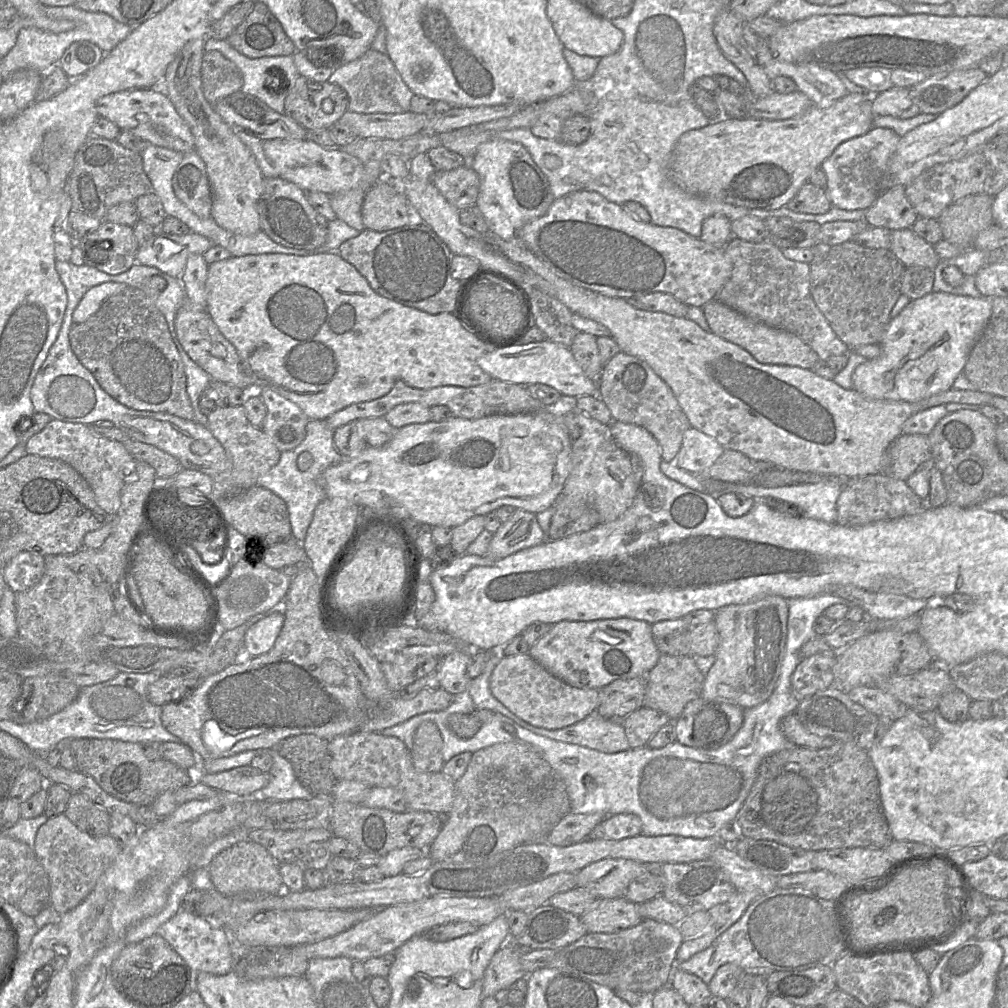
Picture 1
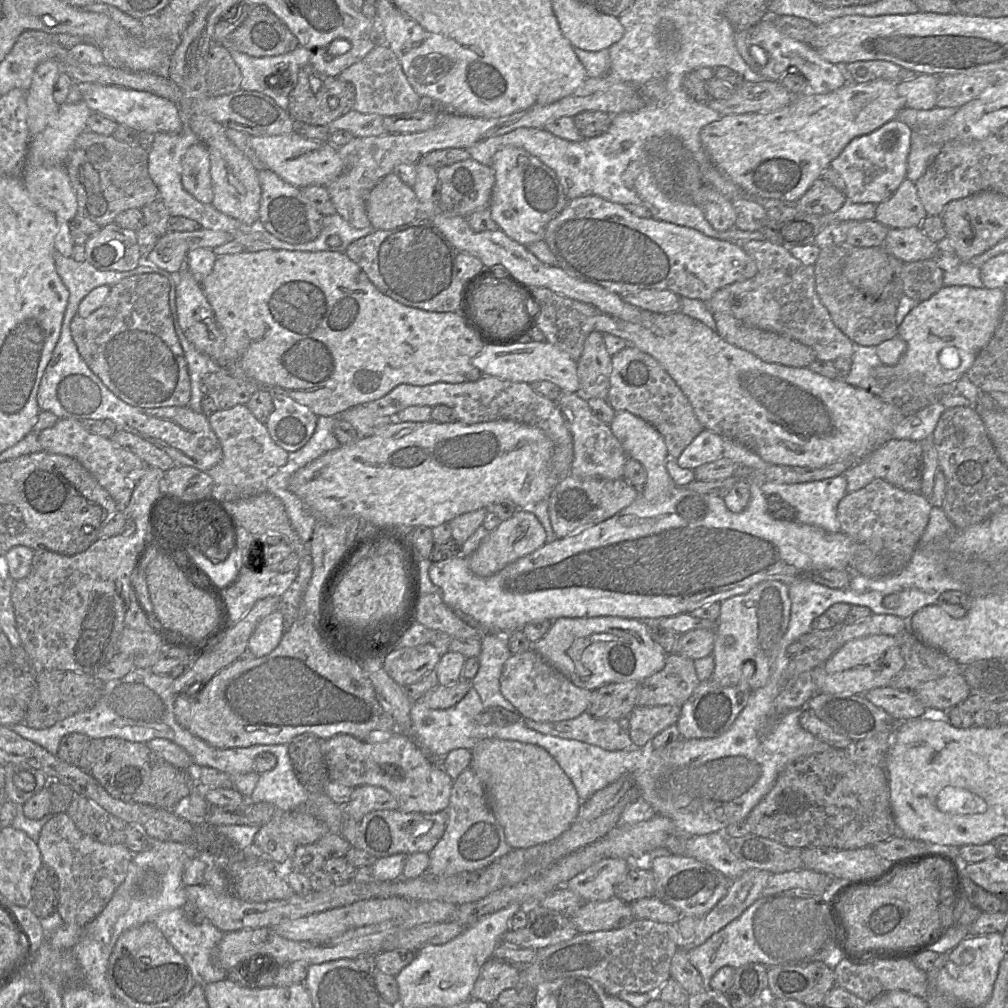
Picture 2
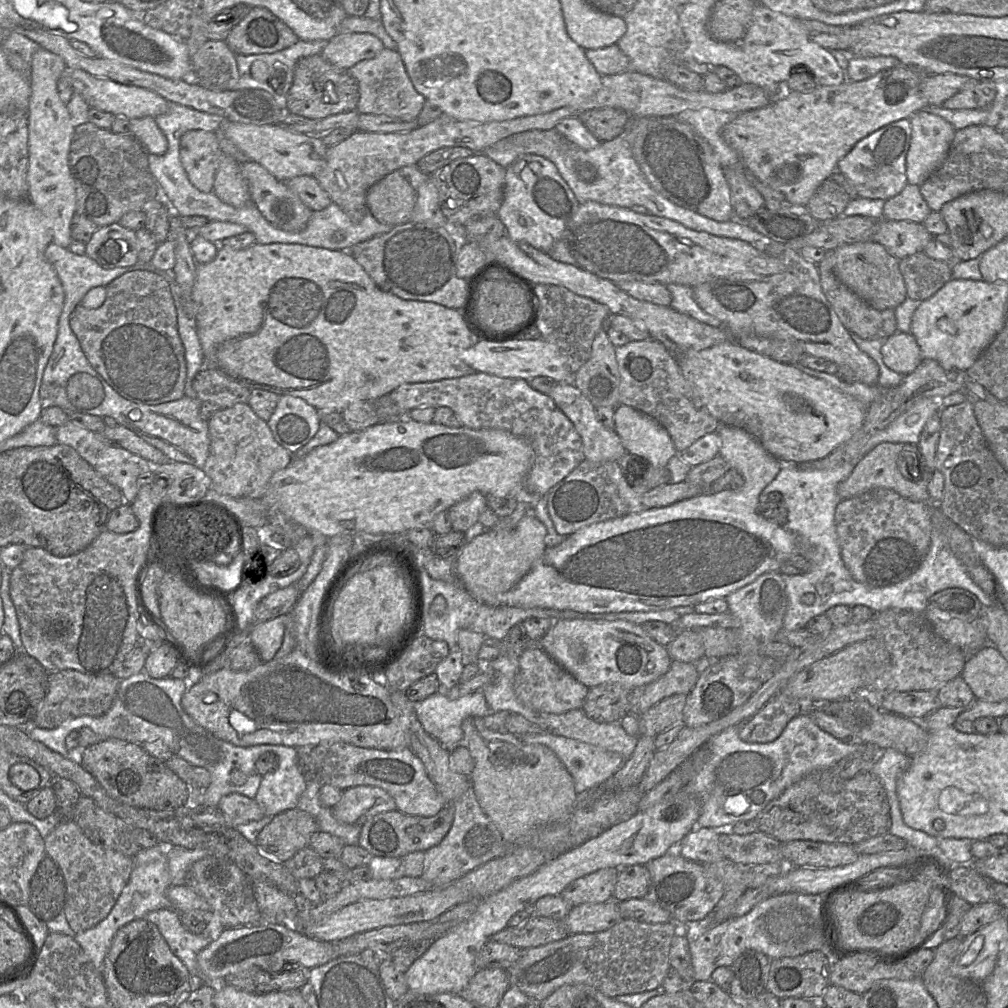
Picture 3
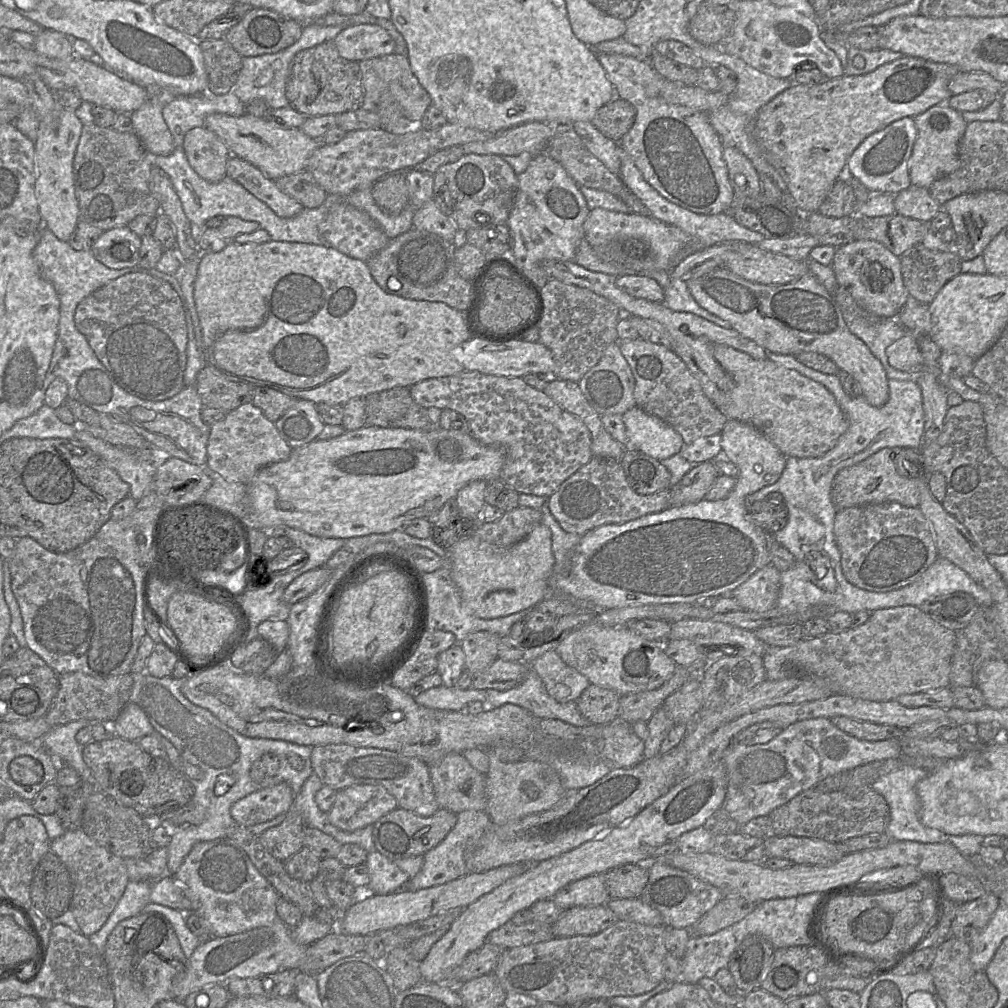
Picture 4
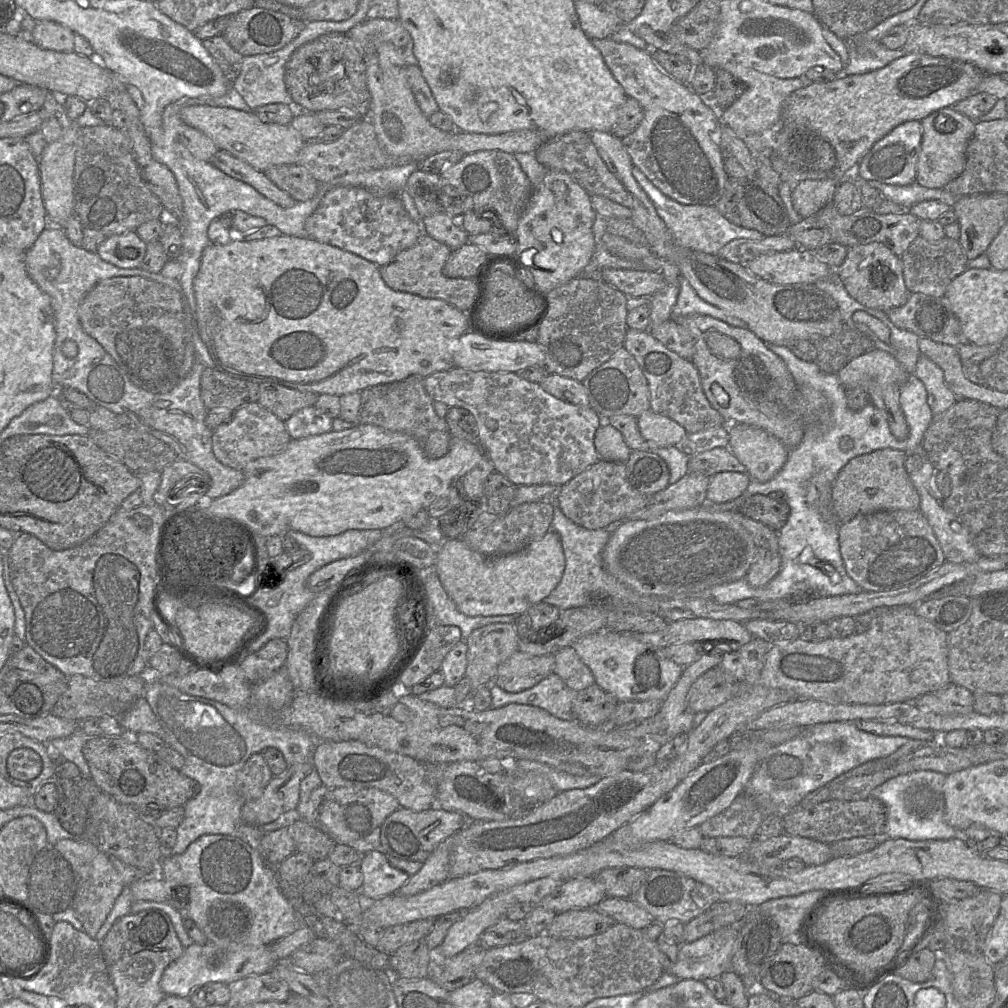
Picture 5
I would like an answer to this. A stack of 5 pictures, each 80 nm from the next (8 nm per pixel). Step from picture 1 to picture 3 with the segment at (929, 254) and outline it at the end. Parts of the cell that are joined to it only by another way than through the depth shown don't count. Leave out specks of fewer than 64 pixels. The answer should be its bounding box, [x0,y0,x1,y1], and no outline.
[872,219,933,260]

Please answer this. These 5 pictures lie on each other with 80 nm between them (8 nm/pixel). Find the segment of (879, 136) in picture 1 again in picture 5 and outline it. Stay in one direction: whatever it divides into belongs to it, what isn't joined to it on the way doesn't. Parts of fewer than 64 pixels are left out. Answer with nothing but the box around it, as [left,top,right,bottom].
[855,121,922,186]

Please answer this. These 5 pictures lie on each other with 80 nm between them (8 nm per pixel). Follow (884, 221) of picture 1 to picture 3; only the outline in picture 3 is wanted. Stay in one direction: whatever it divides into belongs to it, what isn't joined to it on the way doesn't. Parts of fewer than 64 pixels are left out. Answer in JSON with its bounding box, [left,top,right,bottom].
[883,183,931,224]

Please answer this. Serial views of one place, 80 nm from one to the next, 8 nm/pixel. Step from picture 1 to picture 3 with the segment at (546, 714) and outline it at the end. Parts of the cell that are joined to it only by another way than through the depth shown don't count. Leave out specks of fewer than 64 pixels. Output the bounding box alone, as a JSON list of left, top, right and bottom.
[513,647,589,714]

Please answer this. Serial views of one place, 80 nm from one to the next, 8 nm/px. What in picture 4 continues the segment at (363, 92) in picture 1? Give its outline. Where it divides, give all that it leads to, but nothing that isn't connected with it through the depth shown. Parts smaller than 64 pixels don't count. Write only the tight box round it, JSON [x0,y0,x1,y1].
[359,52,432,122]

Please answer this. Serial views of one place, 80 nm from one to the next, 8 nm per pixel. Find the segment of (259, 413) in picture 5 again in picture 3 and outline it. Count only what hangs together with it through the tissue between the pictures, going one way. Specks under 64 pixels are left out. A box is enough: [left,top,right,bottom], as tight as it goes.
[202,403,293,498]

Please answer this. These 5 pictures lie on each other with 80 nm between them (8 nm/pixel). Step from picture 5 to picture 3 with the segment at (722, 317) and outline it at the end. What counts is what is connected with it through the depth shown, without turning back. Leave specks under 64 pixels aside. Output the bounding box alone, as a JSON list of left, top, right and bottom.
[666,283,723,327]

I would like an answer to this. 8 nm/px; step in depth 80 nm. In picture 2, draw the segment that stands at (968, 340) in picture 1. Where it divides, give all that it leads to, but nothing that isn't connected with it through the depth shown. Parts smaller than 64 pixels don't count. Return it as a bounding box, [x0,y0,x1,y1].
[873,286,1005,386]

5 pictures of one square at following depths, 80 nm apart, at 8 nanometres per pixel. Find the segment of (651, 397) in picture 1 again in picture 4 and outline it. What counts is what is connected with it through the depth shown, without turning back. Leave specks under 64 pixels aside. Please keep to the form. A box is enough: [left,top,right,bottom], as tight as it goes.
[620,337,728,445]

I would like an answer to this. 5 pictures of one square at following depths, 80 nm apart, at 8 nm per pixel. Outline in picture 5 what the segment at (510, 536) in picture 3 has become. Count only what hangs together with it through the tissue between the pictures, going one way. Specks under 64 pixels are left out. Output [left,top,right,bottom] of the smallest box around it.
[436,530,565,616]

